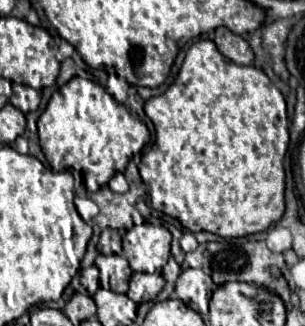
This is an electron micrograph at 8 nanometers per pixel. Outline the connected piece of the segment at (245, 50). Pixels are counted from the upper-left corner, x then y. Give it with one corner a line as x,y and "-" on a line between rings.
218,27
214,31
214,43
224,57
228,57
238,65
250,65
254,61
254,53
250,45
240,35
234,35
232,31
228,31
226,27

